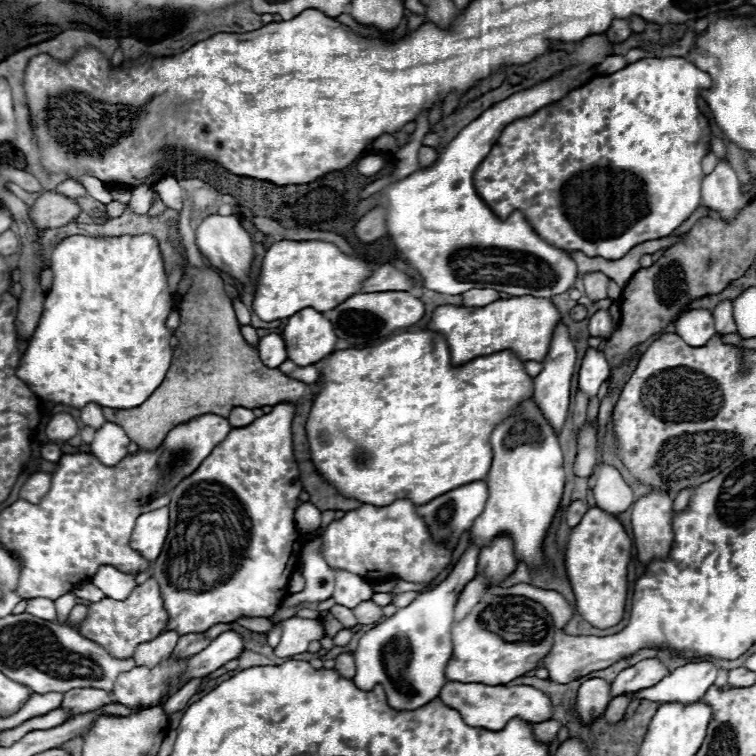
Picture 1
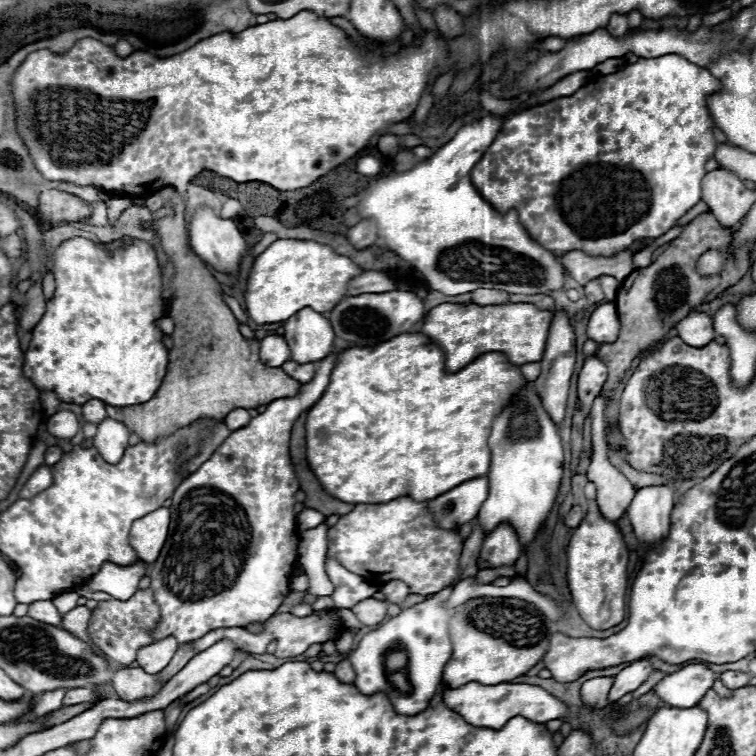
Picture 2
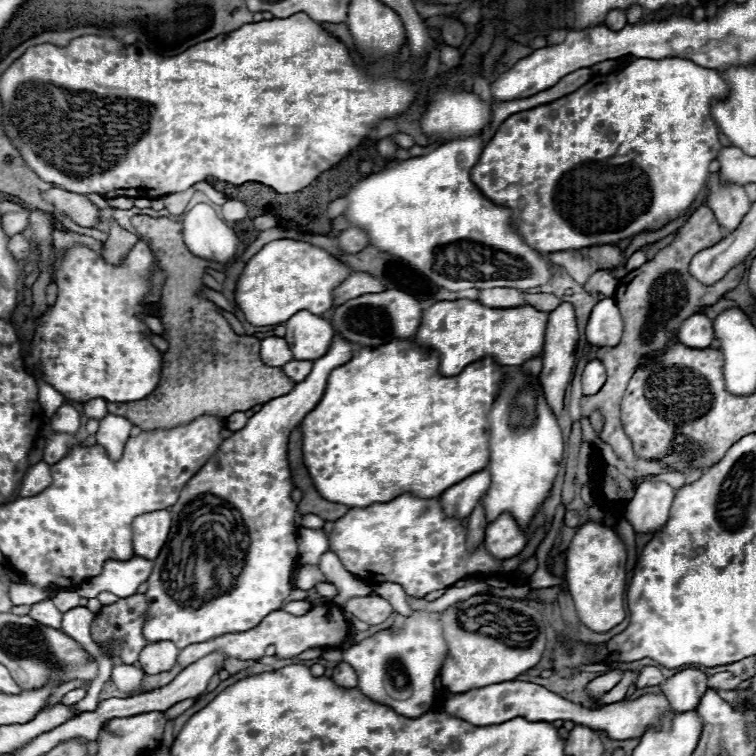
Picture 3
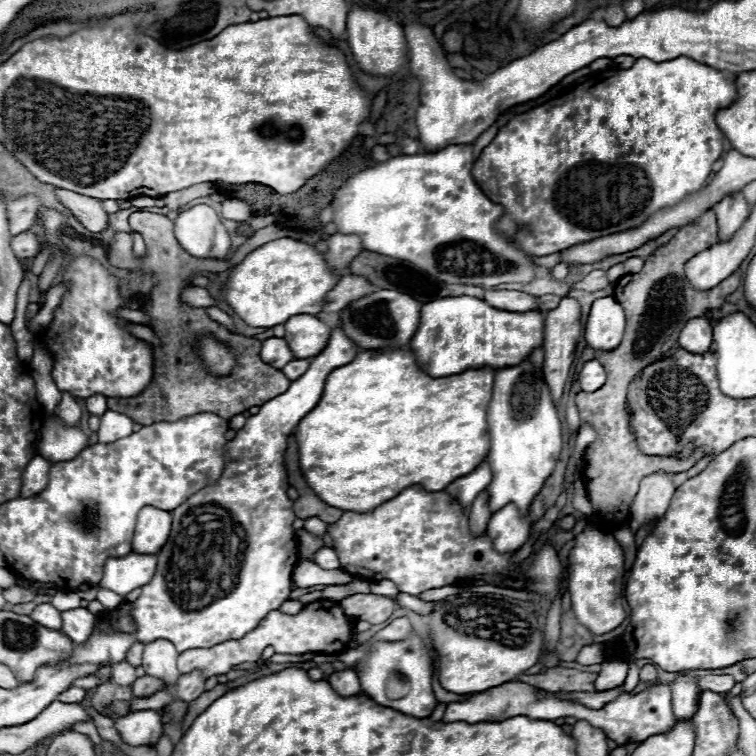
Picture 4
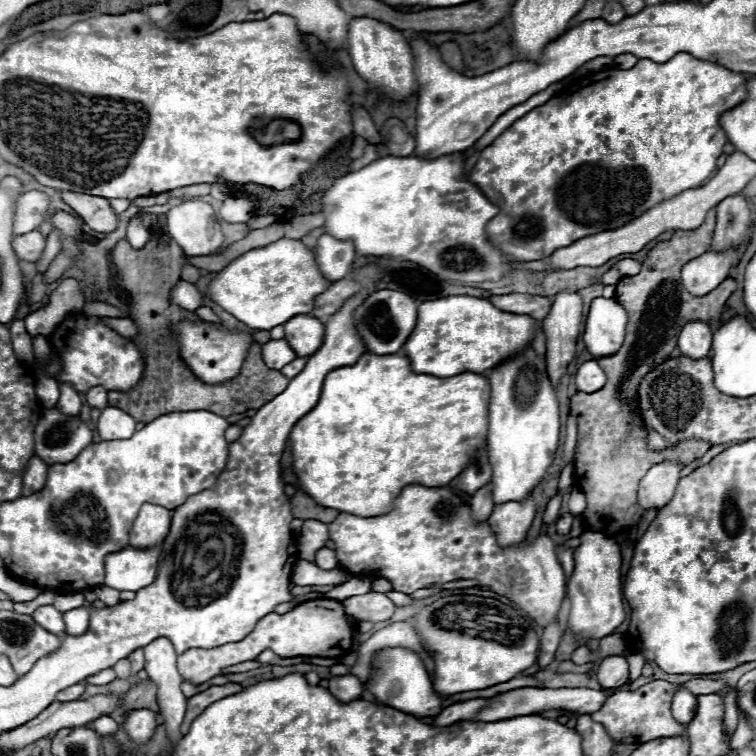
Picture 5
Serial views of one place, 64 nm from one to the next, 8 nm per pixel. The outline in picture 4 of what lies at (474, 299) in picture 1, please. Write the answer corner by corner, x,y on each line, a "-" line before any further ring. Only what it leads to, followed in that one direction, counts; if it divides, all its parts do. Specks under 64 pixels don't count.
486,290
484,300
500,310
510,310
510,312
528,312
528,310
538,310
534,296
518,292
518,290

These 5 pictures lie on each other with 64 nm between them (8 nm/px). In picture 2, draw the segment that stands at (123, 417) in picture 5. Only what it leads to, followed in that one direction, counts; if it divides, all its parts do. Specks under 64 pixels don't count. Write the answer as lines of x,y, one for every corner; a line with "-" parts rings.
106,418
98,424
98,432
94,436
94,448
108,464
116,464
124,456
124,450
128,448
128,436
130,432
122,422

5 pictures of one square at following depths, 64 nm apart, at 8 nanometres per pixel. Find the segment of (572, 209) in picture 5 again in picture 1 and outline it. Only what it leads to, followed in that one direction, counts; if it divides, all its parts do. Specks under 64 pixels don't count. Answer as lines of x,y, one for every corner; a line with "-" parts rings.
644,58
634,64
628,64
624,70
618,70
614,74
598,76
598,78
590,80
586,86
572,90
566,96
566,100
562,98
546,108
540,108
532,116
510,122
502,130
502,138
498,138
498,142
492,146
490,154
478,166
478,170
474,174
474,186
496,216
508,218
514,210
520,210
528,218
528,222
532,224
536,234
540,234
550,244
554,244
562,250
580,250
586,256
602,256
608,260
618,260
642,242
670,236
700,206
700,184
704,178
700,162
710,152
710,136
712,134
708,130
708,120
699,108
698,99
700,90
710,88
710,84
712,84
710,76
706,72
702,72
700,68
696,68
692,62
688,62
686,58
664,58
664,60

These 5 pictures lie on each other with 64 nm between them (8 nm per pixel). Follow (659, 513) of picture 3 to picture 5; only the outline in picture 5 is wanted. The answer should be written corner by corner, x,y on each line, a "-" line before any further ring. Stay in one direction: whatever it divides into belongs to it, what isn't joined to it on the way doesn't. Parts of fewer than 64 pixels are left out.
664,462
664,464
656,464
654,468
650,468
648,474
640,482
638,506
644,512
650,508
654,510
664,508
674,496
678,478
680,478
680,466
674,462

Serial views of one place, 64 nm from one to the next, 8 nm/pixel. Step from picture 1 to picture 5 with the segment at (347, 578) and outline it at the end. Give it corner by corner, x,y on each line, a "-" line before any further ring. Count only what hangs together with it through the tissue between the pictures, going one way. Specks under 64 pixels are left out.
320,548
318,552
316,552
316,564
320,566
320,568
336,568
338,566
338,560
336,560
336,554
334,554
334,550
330,550
330,548

